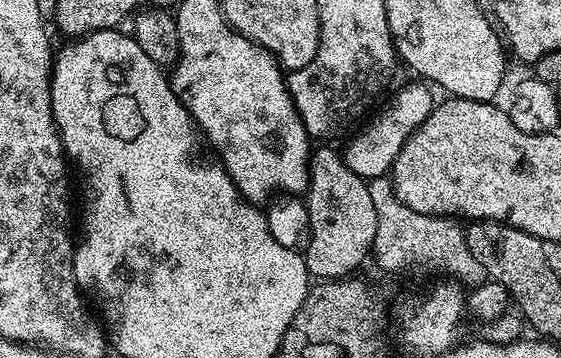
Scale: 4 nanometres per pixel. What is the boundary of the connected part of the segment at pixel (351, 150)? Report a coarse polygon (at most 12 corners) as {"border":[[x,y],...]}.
{"border":[[400,89],[346,144],[348,170],[385,177],[436,99]]}

